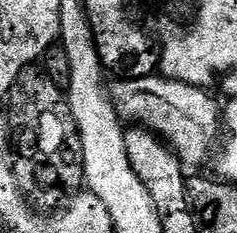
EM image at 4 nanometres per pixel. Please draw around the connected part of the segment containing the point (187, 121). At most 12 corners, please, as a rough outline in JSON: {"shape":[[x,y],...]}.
{"shape":[[157,74],[108,91],[187,168],[220,139],[211,92]]}

